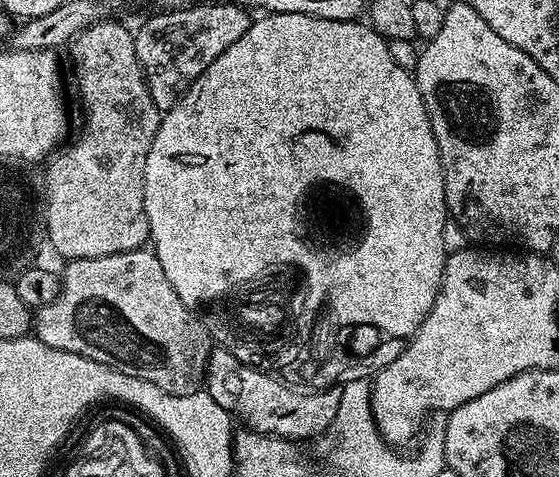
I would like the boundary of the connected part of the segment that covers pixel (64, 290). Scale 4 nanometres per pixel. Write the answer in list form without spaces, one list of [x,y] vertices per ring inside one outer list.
[[[136,248],[107,258],[71,260],[64,267],[65,272],[60,273],[59,298],[36,309],[36,339],[55,350],[74,352],[103,366],[111,366],[116,372],[155,382],[155,386],[167,390],[167,394],[182,396],[202,391],[209,354],[215,344],[203,322],[199,322],[197,312],[183,306],[179,294],[175,294],[175,286],[167,282],[156,252]]]

